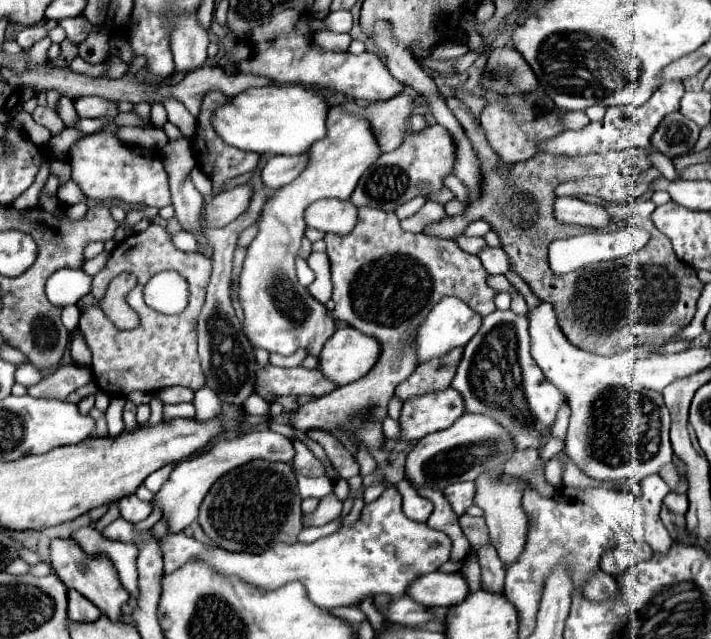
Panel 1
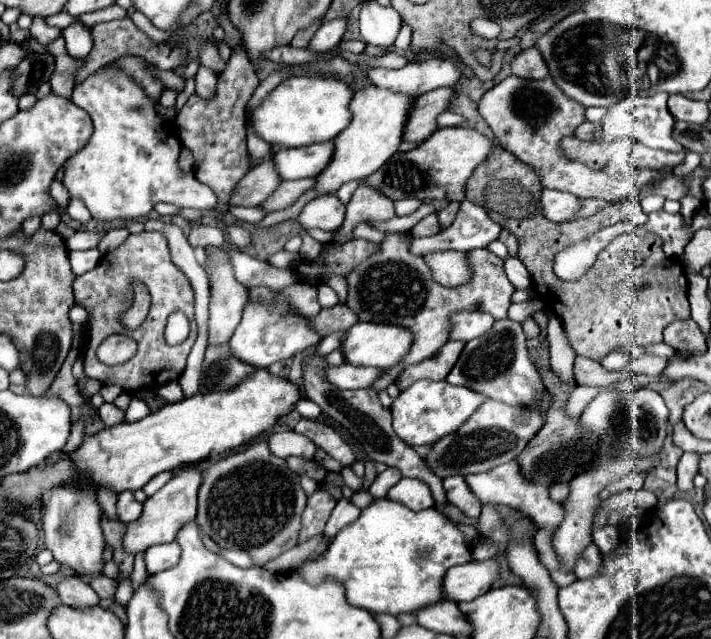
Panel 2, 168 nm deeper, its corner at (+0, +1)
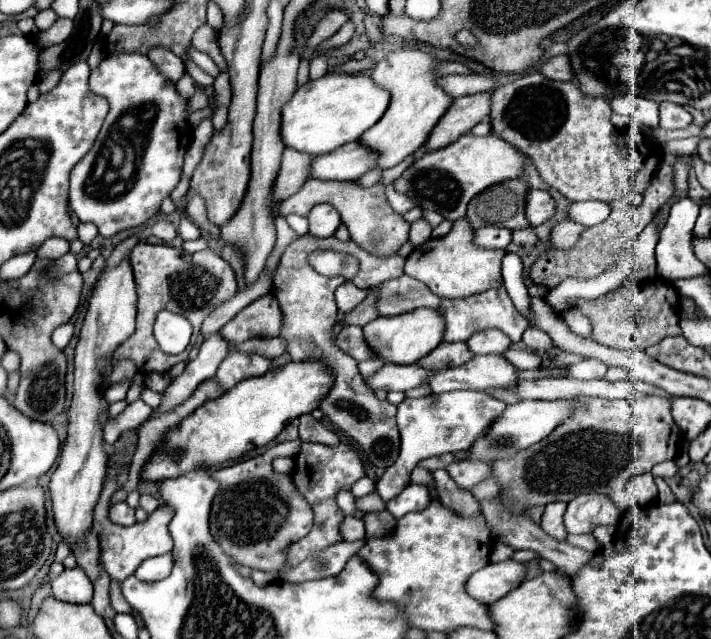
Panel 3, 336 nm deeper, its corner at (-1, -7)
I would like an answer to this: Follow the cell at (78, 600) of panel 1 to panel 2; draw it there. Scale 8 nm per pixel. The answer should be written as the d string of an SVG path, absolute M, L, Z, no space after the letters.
M69 576L63 582L57 584L57 596L61 604L67 604L71 608L85 608L99 604L97 592L79 576Z

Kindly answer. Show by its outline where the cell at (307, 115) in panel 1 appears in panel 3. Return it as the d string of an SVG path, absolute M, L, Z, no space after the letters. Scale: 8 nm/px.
M326 74L318 80L310 80L300 86L288 100L288 104L284 104L280 138L284 146L310 156L332 152L342 144L358 140L360 134L374 126L382 118L388 100L390 94L384 88L376 88L370 76Z

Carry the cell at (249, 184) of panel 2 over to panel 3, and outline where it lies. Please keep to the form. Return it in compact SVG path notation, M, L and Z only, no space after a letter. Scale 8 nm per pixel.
M292 148L284 150L282 166L280 166L280 172L276 176L276 182L274 182L274 188L272 188L272 196L270 196L272 204L280 204L282 200L286 200L288 196L298 192L298 188L308 178L310 160L312 160L310 154L296 152Z

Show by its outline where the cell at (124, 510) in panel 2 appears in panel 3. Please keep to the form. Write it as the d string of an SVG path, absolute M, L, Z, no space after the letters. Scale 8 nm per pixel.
M120 502L120 504L114 504L110 508L110 520L114 524L120 524L120 526L132 526L136 522L134 518L134 508L130 508L126 502Z

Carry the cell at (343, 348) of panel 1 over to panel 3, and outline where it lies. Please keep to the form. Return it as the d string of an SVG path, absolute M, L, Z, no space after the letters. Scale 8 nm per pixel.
M420 308L416 312L392 316L392 318L376 318L364 326L364 338L370 350L382 360L392 364L416 364L420 358L430 354L440 342L444 332L444 318L436 310Z

